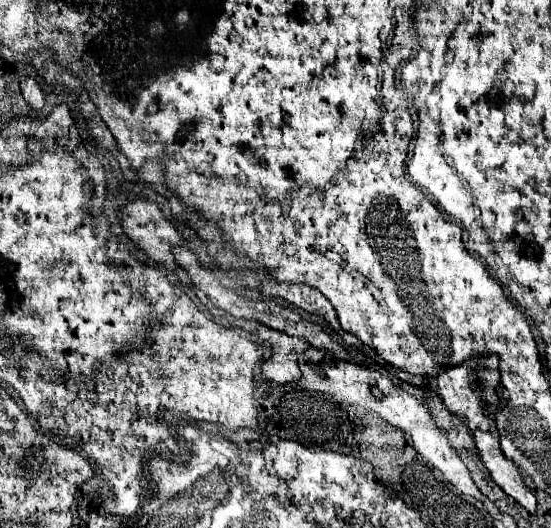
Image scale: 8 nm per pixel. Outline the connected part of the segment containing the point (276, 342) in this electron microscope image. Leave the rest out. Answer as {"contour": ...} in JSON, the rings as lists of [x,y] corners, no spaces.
{"contour":[[[263,324],[255,326],[255,336],[267,342],[273,350],[261,368],[267,380],[277,382],[277,384],[287,384],[287,382],[295,382],[297,378],[301,378],[299,356],[309,348],[305,340],[281,334],[277,330],[269,330]]]}

